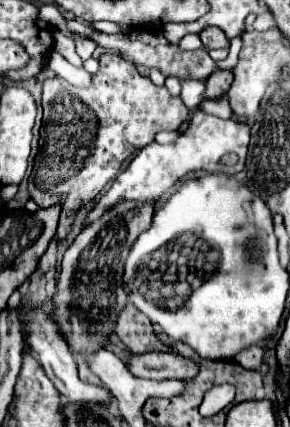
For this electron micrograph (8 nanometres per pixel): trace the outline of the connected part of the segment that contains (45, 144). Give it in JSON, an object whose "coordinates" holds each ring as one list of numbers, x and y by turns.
{"coordinates":[[103,54,99,58,99,70,91,78,89,88,75,88,63,78,47,78,43,82,43,126,39,138,39,152,33,162,33,172,29,176,29,196,41,206,49,208,55,204,63,206,59,230,55,240,63,240,71,228,73,214,87,202,91,202,105,184,117,176,121,164,135,150,151,144,155,134,161,130,177,130,189,120,189,110,181,98,173,98,167,88,155,86,147,76,139,74,133,62,123,60,119,54]]}

